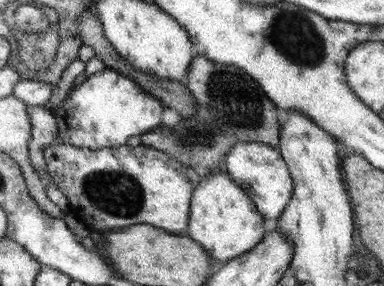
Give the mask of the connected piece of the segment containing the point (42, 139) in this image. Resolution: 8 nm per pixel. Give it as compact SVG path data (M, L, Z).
M28 104L26 107L31 127L31 137L27 142L30 163L36 172L49 175L42 149L47 145L52 145L58 137L56 116L44 106L29 106Z

